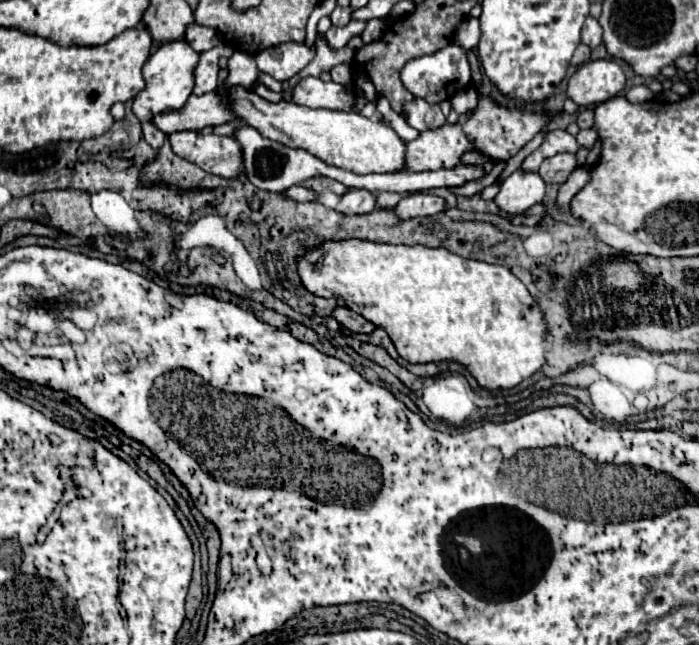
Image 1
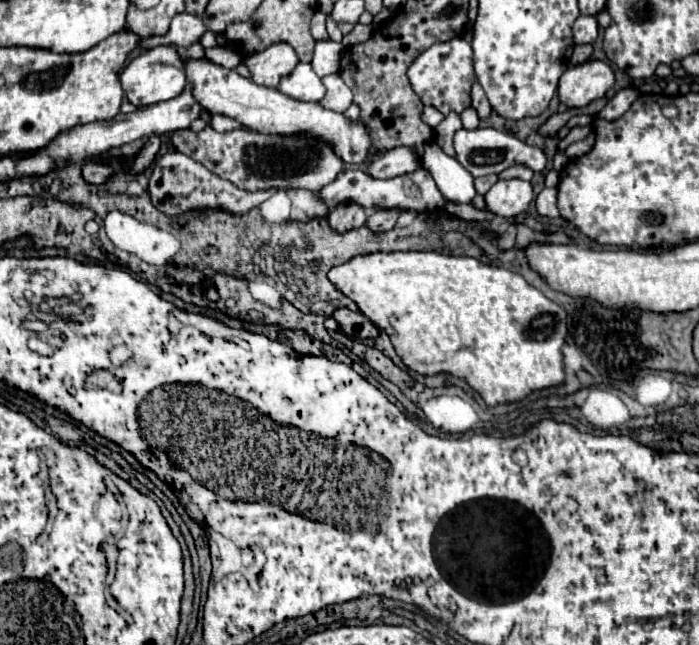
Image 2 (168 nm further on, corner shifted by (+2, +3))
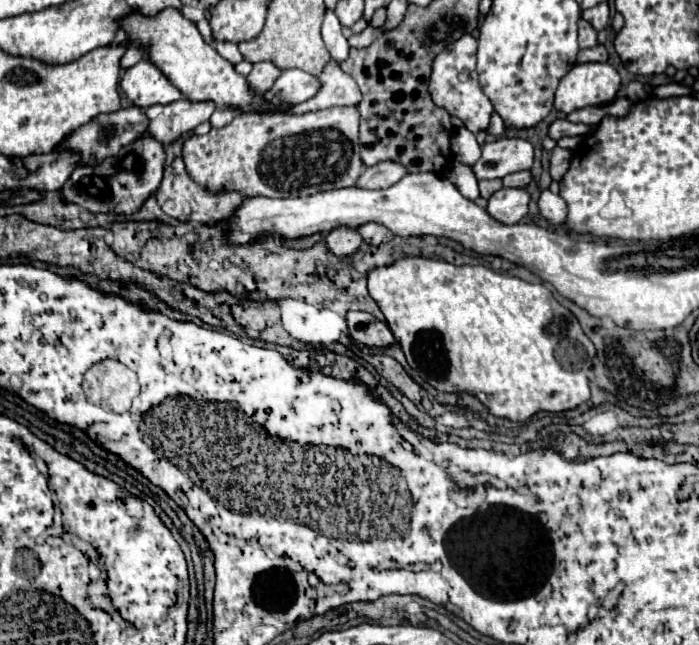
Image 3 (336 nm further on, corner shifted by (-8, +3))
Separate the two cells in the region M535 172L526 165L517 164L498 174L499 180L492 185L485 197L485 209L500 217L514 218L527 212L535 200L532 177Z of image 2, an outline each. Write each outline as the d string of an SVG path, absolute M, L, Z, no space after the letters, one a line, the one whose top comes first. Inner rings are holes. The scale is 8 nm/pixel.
M517 164L504 169L502 173L498 174L499 179L523 179L524 181L531 181L535 172L531 171L526 165Z
M512 178L499 179L483 196L486 210L494 215L513 219L518 214L527 212L536 194L531 181Z

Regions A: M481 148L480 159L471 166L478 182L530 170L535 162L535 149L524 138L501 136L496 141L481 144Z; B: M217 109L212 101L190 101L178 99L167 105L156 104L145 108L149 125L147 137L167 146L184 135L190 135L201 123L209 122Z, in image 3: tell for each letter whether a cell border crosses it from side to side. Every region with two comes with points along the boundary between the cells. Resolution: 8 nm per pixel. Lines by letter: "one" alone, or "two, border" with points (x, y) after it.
A: one
B: one

